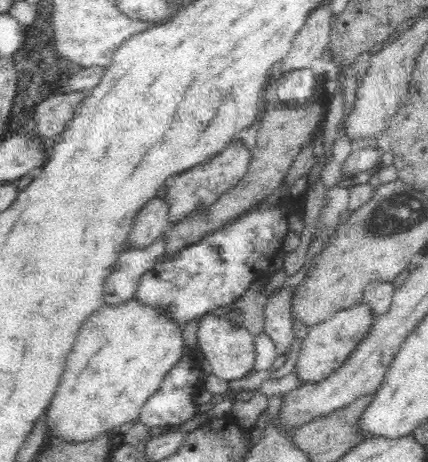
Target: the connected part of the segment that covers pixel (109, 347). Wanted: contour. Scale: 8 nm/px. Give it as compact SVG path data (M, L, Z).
M135 298L116 306L100 306L78 329L56 392L45 410L48 428L44 446L52 438L66 442L84 442L98 438L104 432L116 433L123 424L134 422L144 403L160 388L164 376L176 366L180 357L187 353L182 330L177 324L169 320L163 310L146 306Z

